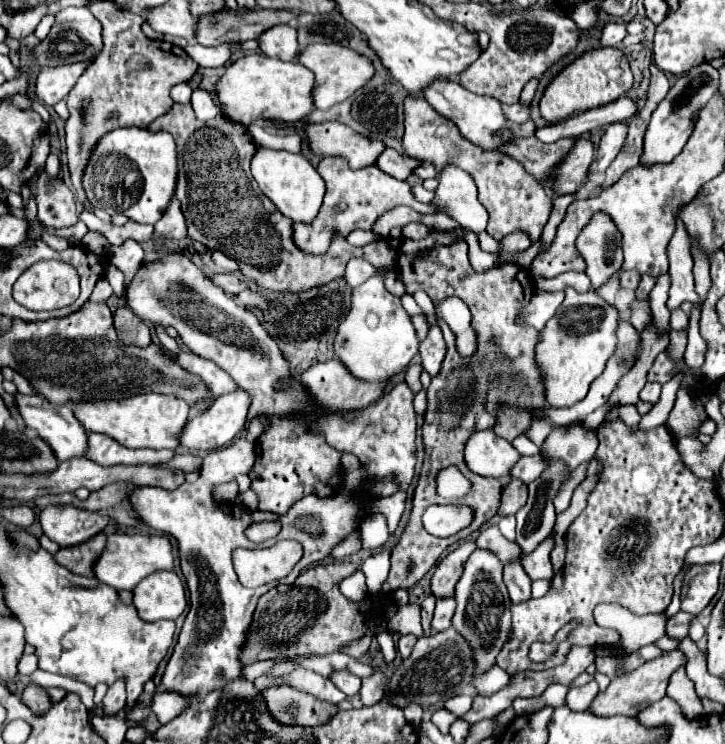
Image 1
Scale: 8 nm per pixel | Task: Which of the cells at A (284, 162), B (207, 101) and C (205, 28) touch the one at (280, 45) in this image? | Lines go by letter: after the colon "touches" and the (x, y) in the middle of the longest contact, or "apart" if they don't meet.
A: apart
B: apart
C: touches (274, 26)

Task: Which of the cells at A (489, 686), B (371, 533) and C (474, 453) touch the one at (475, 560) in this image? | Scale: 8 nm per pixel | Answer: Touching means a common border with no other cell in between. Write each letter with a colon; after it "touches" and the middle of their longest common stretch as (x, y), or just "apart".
A: touches (485, 670)
B: apart
C: apart

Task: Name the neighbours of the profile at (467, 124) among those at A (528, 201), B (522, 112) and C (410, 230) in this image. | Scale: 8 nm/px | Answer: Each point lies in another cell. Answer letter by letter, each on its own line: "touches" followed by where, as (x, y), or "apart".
A: touches (457, 127)
B: touches (505, 115)
C: apart

